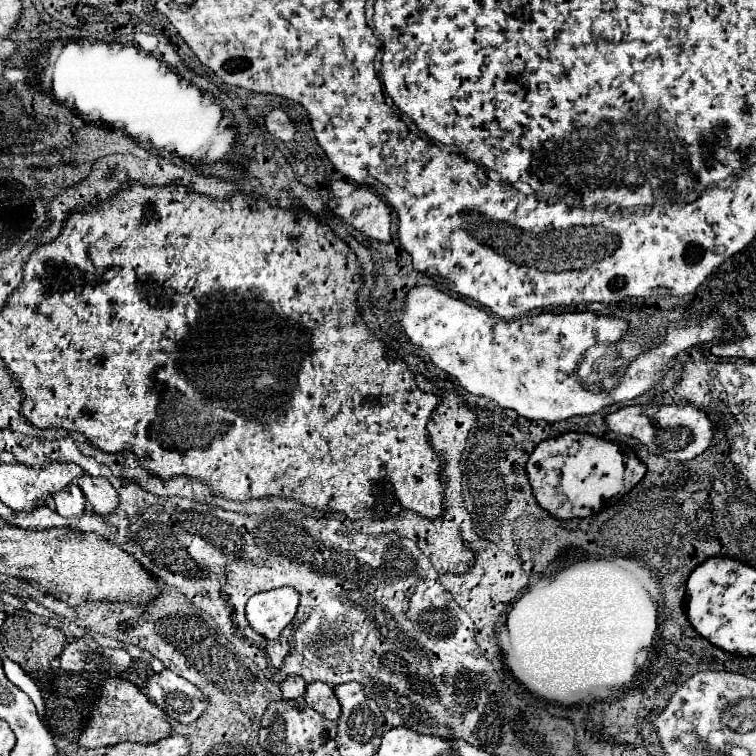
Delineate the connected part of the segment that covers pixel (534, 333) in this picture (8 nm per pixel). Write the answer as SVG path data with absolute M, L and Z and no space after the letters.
M434 287L416 289L418 291L408 291L406 313L402 317L402 327L410 341L420 347L438 369L456 377L466 391L488 397L504 409L524 411L524 417L528 419L562 421L574 415L592 415L612 403L626 403L652 389L662 379L666 363L686 347L712 341L714 337L732 337L732 333L724 329L722 315L716 311L708 317L670 323L664 341L654 345L648 353L636 357L626 367L626 373L614 391L592 393L580 385L574 375L574 367L588 347L598 343L616 343L628 329L626 321L588 311L540 313L512 321L494 321L494 315L484 309L458 301Z

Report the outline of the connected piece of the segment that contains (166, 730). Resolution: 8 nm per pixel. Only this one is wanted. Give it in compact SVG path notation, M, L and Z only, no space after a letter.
M104 677L100 681L98 693L100 695L96 703L92 705L90 719L78 737L80 747L86 747L86 749L112 747L122 741L154 743L170 735L170 723L166 721L166 715L130 681L120 679L120 677Z

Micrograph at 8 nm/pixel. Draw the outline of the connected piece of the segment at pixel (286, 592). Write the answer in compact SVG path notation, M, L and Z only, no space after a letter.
M278 587L250 597L246 603L246 619L262 637L274 641L292 623L300 603L300 593L292 587Z

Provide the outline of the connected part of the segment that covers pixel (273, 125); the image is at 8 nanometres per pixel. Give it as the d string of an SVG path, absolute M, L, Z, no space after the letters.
M274 109L266 115L266 127L280 141L292 141L294 133L296 133L296 127L290 121L290 117L280 109Z

